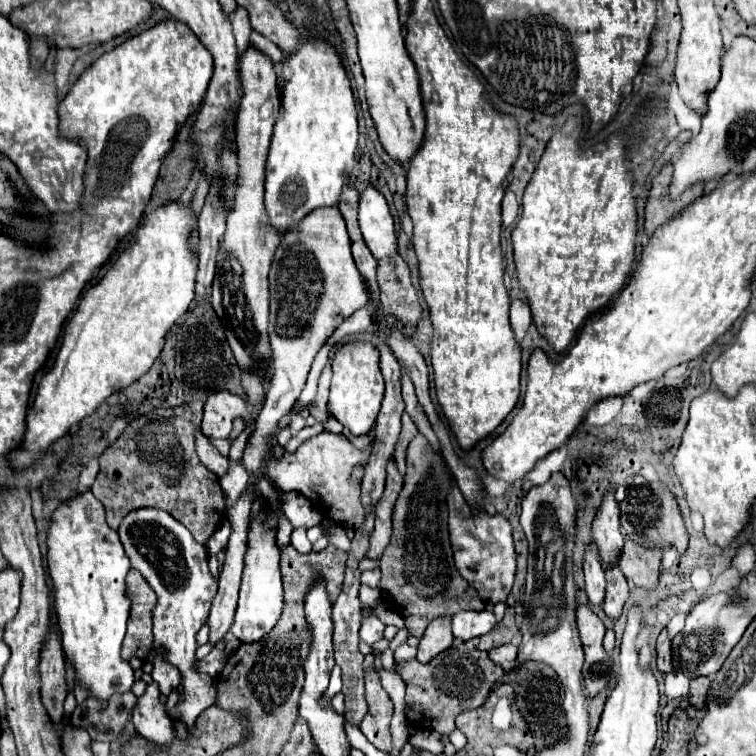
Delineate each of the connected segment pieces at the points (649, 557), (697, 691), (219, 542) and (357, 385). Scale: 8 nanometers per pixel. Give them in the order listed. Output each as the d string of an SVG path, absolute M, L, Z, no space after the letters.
M625 538L625 546L617 560L621 572L625 574L631 586L639 588L655 588L659 578L661 550L659 548L643 548L633 540Z
M699 676L695 680L691 680L691 690L689 690L689 700L693 706L697 706L699 710L705 710L707 706L707 692L709 692L709 684L711 678L709 676Z
M225 520L225 522L215 530L215 534L211 536L211 540L207 540L207 544L205 544L207 554L219 554L219 552L227 546L229 532L231 532L231 528L229 528L229 522Z
M347 342L333 358L333 378L329 410L355 436L367 434L377 420L383 398L383 376L379 372L379 352L373 342Z

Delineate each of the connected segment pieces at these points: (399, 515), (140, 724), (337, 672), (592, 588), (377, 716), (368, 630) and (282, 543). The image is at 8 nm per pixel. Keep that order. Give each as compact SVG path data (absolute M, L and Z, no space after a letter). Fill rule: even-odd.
M417 434L407 448L407 474L393 510L391 544L381 556L381 590L395 600L411 636L421 638L433 618L463 610L483 610L485 602L463 580L455 568L447 528L447 492L451 470L445 458L435 452L423 434Z
M151 682L133 710L133 724L139 736L157 744L171 746L175 740L173 720L167 716L165 706L159 702L159 686Z
M337 665L334 666L330 674L330 683L324 693L320 698L319 702L322 706L327 706L331 703L331 698L333 698L338 692L342 689L342 677L341 677L341 668Z
M595 544L585 546L585 560L583 560L583 572L585 572L585 590L591 604L601 604L605 596L605 572L603 564L599 560L599 550Z
M365 670L365 700L369 710L359 724L359 730L375 748L383 750L385 754L391 754L393 740L389 724L393 718L393 702L383 690L377 670Z
M369 606L363 608L363 624L361 624L361 630L359 630L359 636L363 642L367 642L369 646L373 646L377 640L383 638L383 630L385 630L385 624L373 614L373 610Z
M279 512L276 542L280 550L290 544L290 538L293 529L294 528L287 520L287 518L285 518L283 512Z

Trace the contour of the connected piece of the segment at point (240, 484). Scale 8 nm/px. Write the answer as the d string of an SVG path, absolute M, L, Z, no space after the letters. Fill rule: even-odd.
M231 460L227 472L219 478L219 484L221 484L221 488L223 488L227 506L233 504L233 502L239 498L239 494L241 494L243 488L247 486L247 482L249 482L249 474L247 474L243 462L241 462L241 460Z

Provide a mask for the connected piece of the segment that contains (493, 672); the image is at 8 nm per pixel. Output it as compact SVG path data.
M455 642L449 650L435 656L431 662L421 664L417 660L395 666L407 684L407 720L415 728L429 728L439 734L451 734L455 730L457 714L465 710L479 708L491 686L501 678L503 668L493 664L487 652L477 648L467 648L463 642Z

